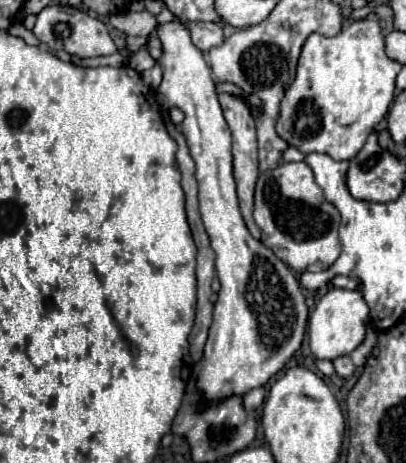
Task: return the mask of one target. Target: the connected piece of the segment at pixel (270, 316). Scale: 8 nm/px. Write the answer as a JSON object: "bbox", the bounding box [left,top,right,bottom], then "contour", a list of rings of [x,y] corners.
{"bbox":[157,19,309,401],"contour":[[[177,19],[157,25],[157,35],[163,43],[163,57],[159,59],[163,83],[157,89],[157,101],[165,109],[175,105],[185,113],[181,133],[197,165],[201,217],[215,251],[215,269],[221,281],[205,353],[195,367],[199,391],[205,399],[217,401],[229,395],[245,395],[277,375],[301,347],[309,309],[293,271],[269,247],[251,237],[245,227],[231,167],[231,131],[223,119],[203,53],[193,47],[189,31]]]}

